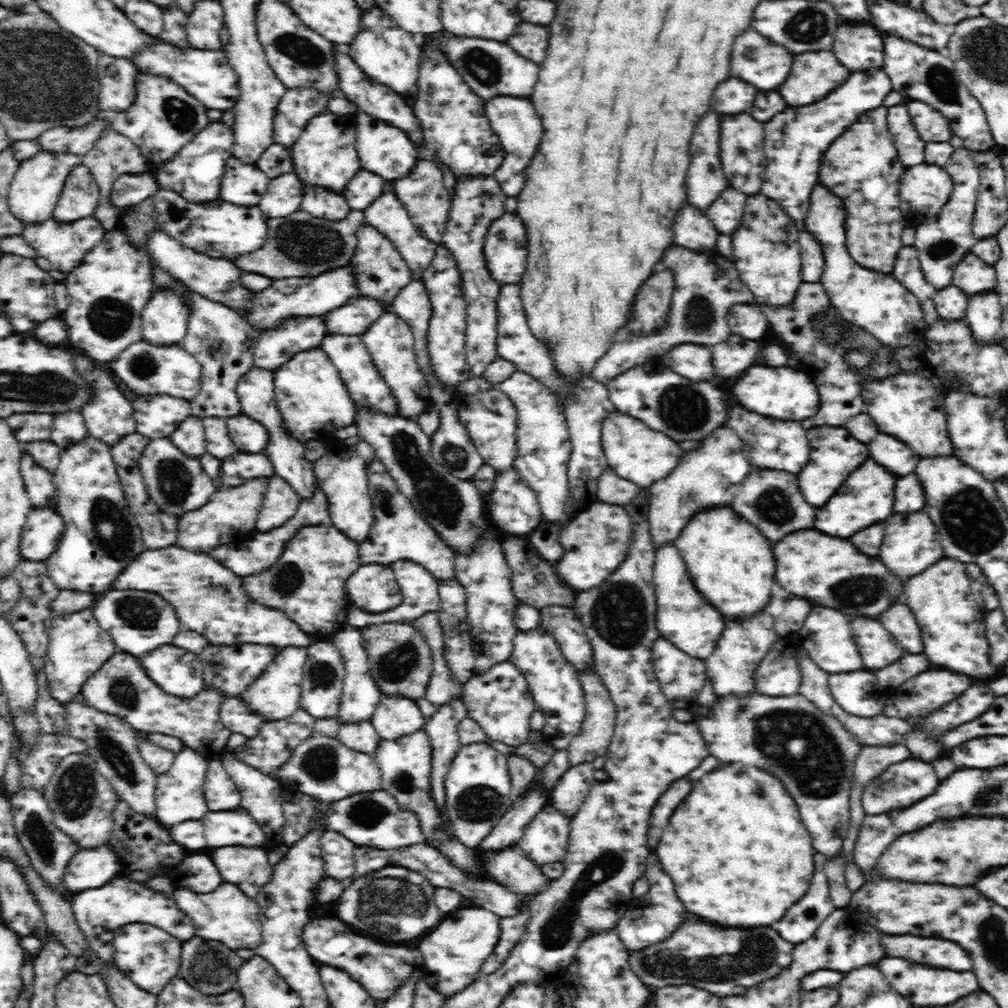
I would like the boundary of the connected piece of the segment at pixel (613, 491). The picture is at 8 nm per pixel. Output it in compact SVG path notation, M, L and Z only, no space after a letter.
M604 469L596 480L596 500L611 505L626 505L638 495L637 484L620 478L613 469Z

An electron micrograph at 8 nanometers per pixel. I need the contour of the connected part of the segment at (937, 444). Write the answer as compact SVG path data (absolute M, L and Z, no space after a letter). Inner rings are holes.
M896 374L882 380L868 381L861 386L866 412L880 432L914 446L912 449L916 454L952 454L952 442L946 432L944 416L946 395L946 391L940 392L929 378L921 374Z

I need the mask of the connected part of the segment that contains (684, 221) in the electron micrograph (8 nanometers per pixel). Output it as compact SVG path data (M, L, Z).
M684 206L682 214L678 214L678 222L674 222L674 242L678 246L696 253L714 250L719 238L718 230L709 218L692 206Z

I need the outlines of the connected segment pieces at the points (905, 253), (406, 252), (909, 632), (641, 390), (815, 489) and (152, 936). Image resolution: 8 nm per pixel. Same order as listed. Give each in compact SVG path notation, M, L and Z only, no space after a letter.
M903 247L899 251L891 275L920 298L927 324L934 318L939 318L932 298L936 288L924 278L918 252L913 247Z
M394 193L382 194L378 200L374 200L366 210L363 210L365 222L380 231L384 238L388 238L394 244L396 251L402 256L411 271L414 280L420 280L423 271L434 260L436 249L440 244L430 240L421 234L421 231L413 224L408 211L400 203L400 199Z
M895 601L882 614L880 622L898 640L898 644L902 646L904 652L910 652L910 654L920 654L922 652L920 626L916 624L914 614L910 612L907 604L900 604L900 601Z
M642 365L635 367L605 383L608 398L616 411L646 423L652 430L660 431L677 442L706 439L716 428L724 426L728 418L728 404L719 385L711 381L692 382L670 368L650 372Z
M828 426L808 430L812 448L810 466L806 466L802 474L798 474L798 484L802 486L802 494L806 494L806 502L810 502L816 508L822 506L822 502L828 502L830 496L834 496L834 490L842 486L844 478L848 478L850 472L854 472L864 460L868 460L868 448L856 438L852 438L846 430L847 428L828 428Z
M134 922L130 926L121 926L117 929L112 944L114 966L126 978L150 993L158 994L172 978L179 976L183 942L152 923Z

